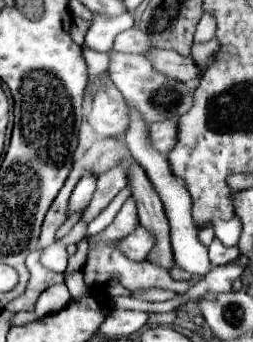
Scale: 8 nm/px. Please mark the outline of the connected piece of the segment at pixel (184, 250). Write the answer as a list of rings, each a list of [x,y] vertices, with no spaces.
[[[130,109],[130,129],[126,133],[126,143],[128,143],[130,155],[148,173],[148,177],[150,177],[156,193],[160,195],[160,199],[164,203],[164,211],[166,211],[166,217],[168,217],[168,223],[170,223],[170,243],[172,243],[174,265],[180,267],[180,269],[186,269],[186,271],[190,271],[194,275],[204,277],[212,269],[212,265],[210,265],[210,259],[208,259],[208,249],[200,243],[198,229],[192,223],[192,199],[190,199],[186,187],[184,187],[182,179],[178,179],[178,177],[174,177],[170,173],[170,165],[168,165],[166,155],[162,155],[162,153],[158,153],[158,151],[152,149],[146,129],[148,129],[148,125],[142,121],[142,117],[134,109]]]

